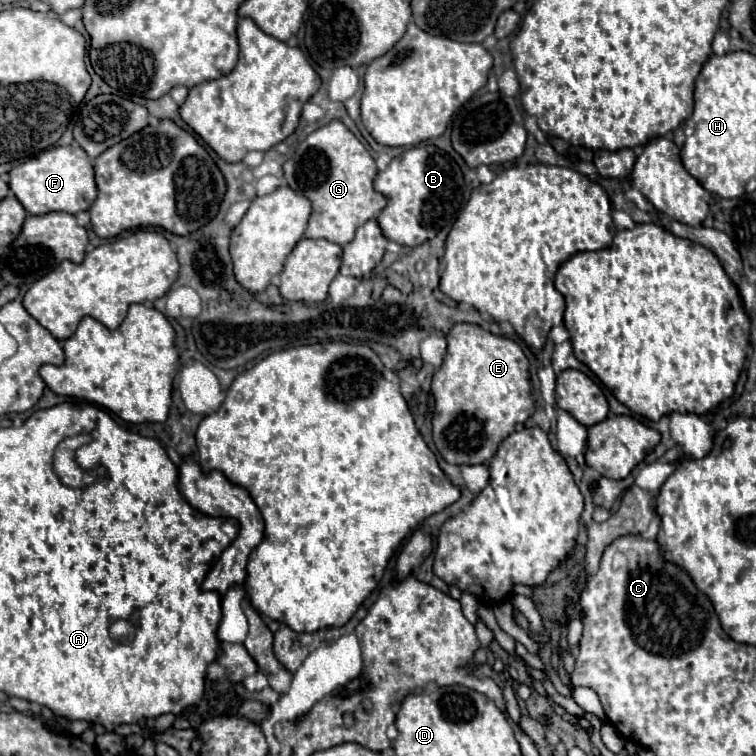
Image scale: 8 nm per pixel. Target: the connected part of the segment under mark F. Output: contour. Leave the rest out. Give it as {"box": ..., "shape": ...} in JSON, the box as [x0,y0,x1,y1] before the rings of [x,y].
{"box":[10,145,98,215],"shape":[[[78,145],[50,147],[38,157],[14,167],[10,171],[10,189],[30,215],[44,215],[52,211],[76,215],[80,211],[88,211],[98,197],[92,161]]]}

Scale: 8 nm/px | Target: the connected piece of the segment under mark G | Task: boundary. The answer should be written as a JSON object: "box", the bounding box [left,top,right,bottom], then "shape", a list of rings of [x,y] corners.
{"box":[284,121,386,247],"shape":[[[330,121],[310,133],[284,163],[284,179],[288,185],[296,193],[308,197],[314,205],[306,237],[322,237],[342,247],[348,245],[354,239],[356,229],[366,221],[376,219],[386,207],[386,197],[372,187],[376,173],[374,159],[342,121]]]}

